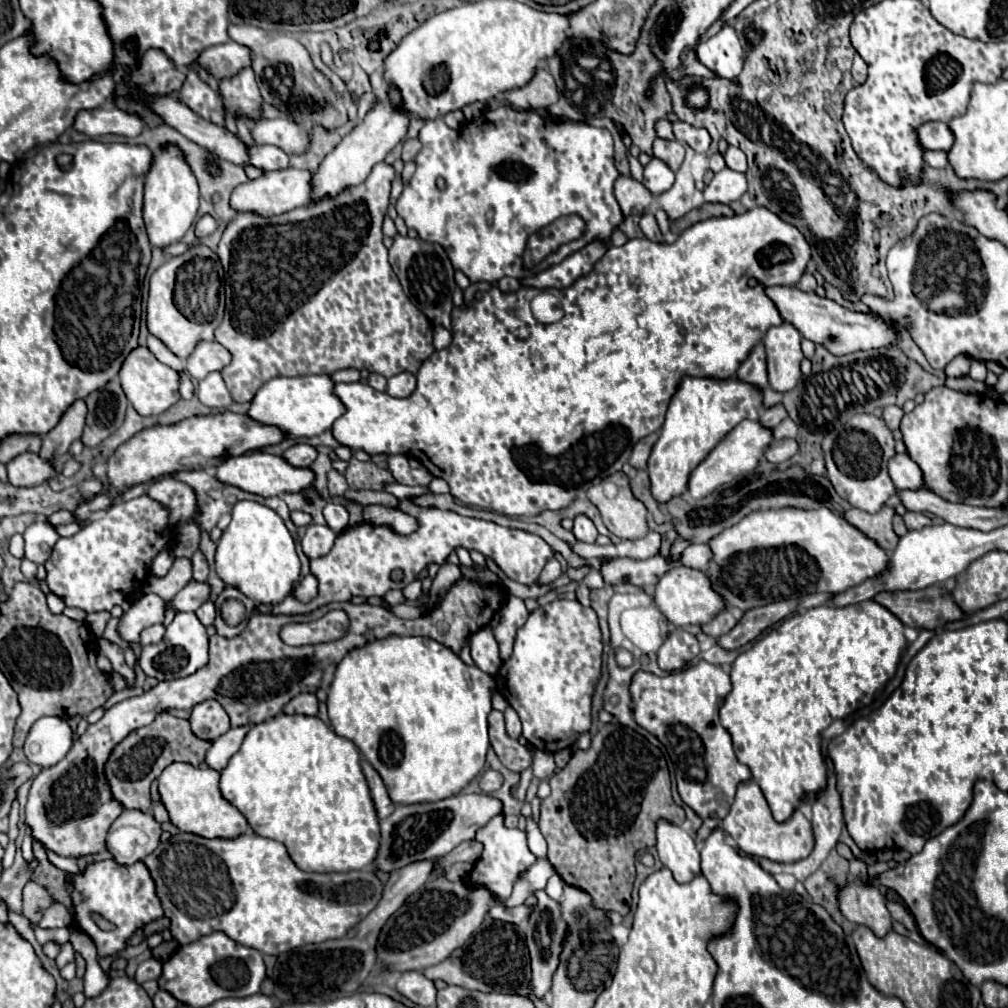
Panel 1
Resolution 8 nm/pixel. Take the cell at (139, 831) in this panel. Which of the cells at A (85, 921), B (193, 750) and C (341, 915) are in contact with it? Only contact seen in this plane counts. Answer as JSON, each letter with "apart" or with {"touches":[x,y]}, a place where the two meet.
{"A":{"touches":[126,864]},"B":{"touches":[137,809]},"C":{"touches":[152,851]}}

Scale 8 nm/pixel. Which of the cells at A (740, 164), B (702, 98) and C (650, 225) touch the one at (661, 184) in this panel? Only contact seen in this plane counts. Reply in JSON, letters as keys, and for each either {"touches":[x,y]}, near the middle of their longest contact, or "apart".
{"A":"apart","B":"apart","C":"apart"}

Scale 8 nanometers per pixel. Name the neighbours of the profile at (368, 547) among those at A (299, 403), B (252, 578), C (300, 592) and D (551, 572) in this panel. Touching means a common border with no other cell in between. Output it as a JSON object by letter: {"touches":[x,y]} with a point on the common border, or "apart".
{"A":"apart","B":{"touches":[274,604]},"C":{"touches":[316,593]},"D":{"touches":[543,568]}}

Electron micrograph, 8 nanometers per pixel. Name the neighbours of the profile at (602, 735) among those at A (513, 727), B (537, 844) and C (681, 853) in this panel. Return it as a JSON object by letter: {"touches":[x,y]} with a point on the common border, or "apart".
{"A":"apart","B":{"touches":[544,839]},"C":{"touches":[665,819]}}

